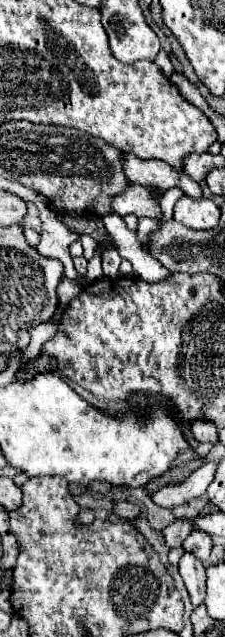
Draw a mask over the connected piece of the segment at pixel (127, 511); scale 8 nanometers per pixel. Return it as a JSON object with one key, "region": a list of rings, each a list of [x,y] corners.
{"region":[[[118,500],[116,506],[114,506],[114,514],[120,516],[120,518],[124,518],[124,520],[132,520],[132,518],[136,518],[138,512],[140,512],[140,508],[134,506],[134,504],[130,504],[130,502],[122,502],[122,500]]]}

